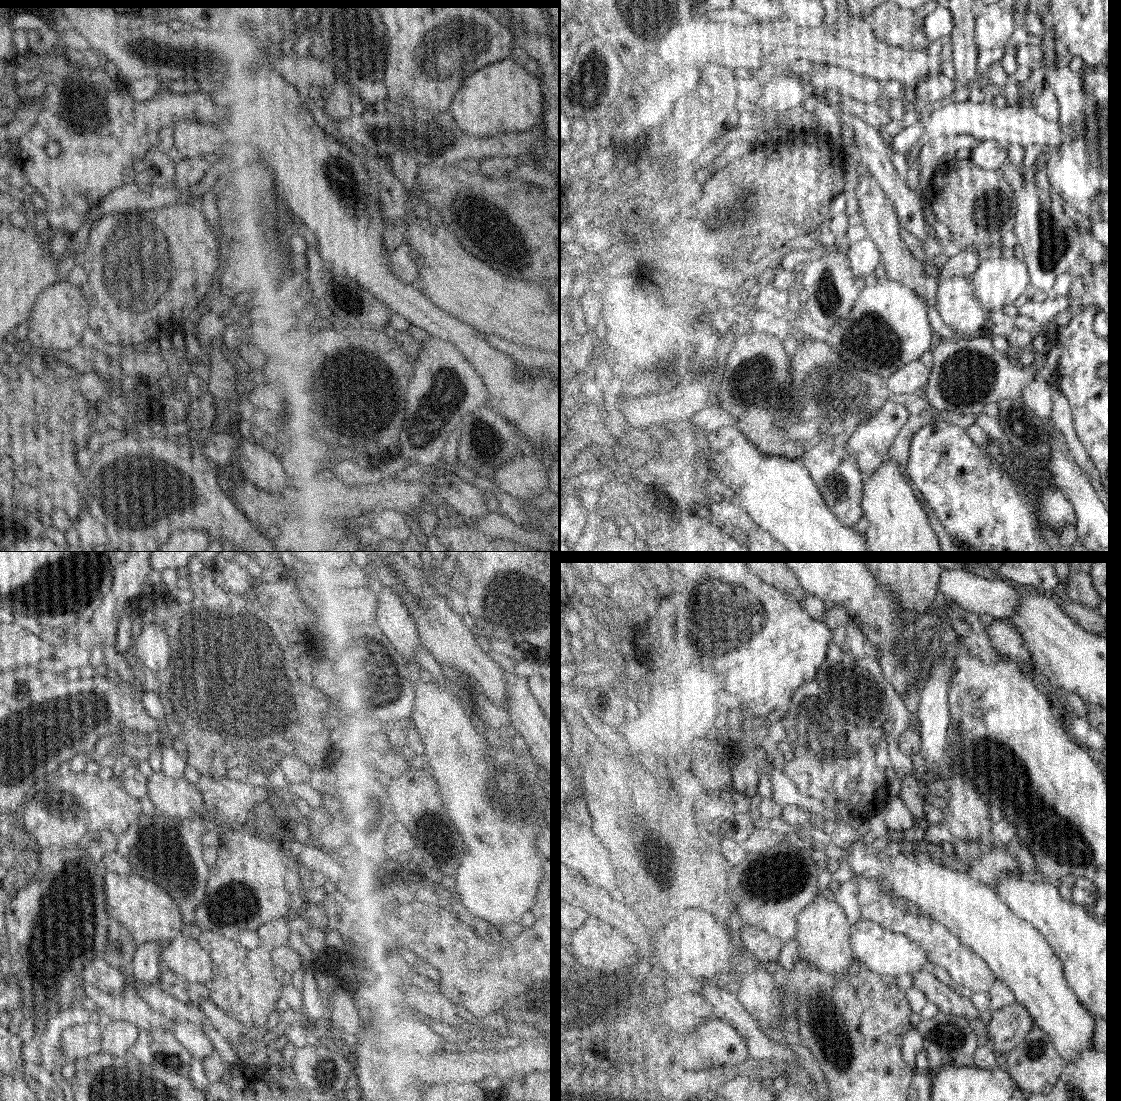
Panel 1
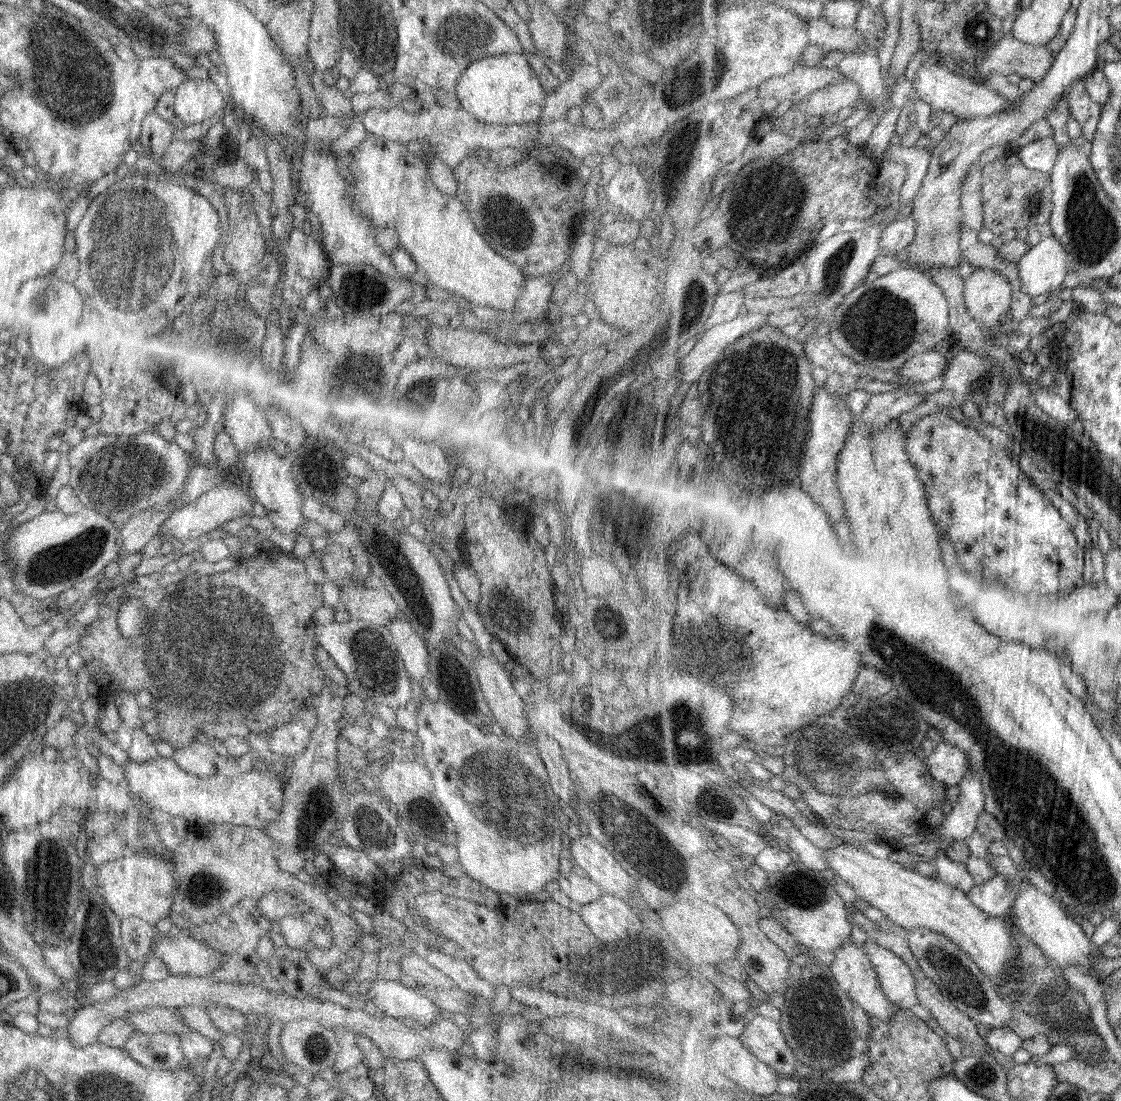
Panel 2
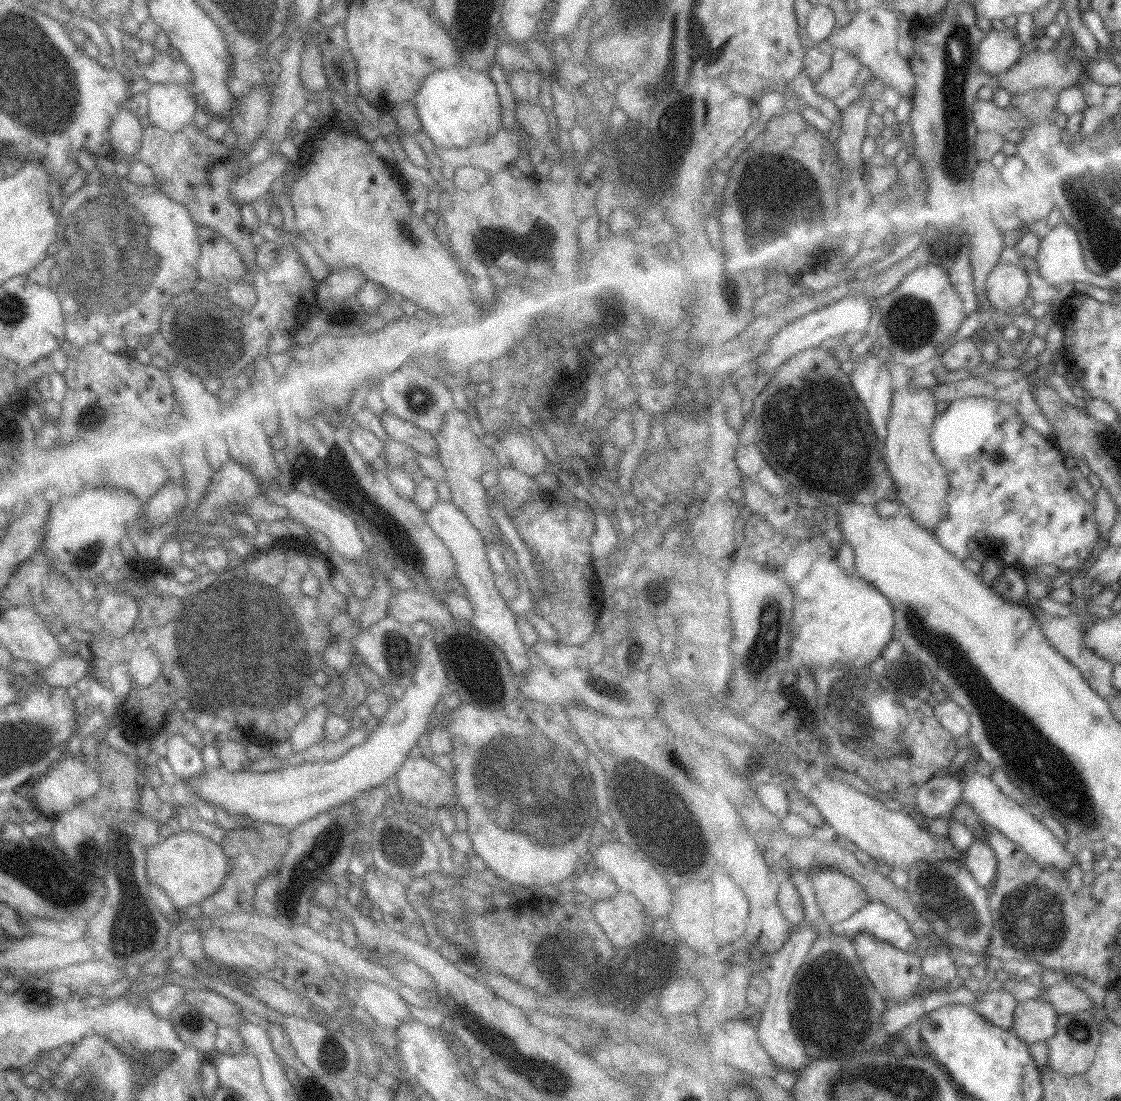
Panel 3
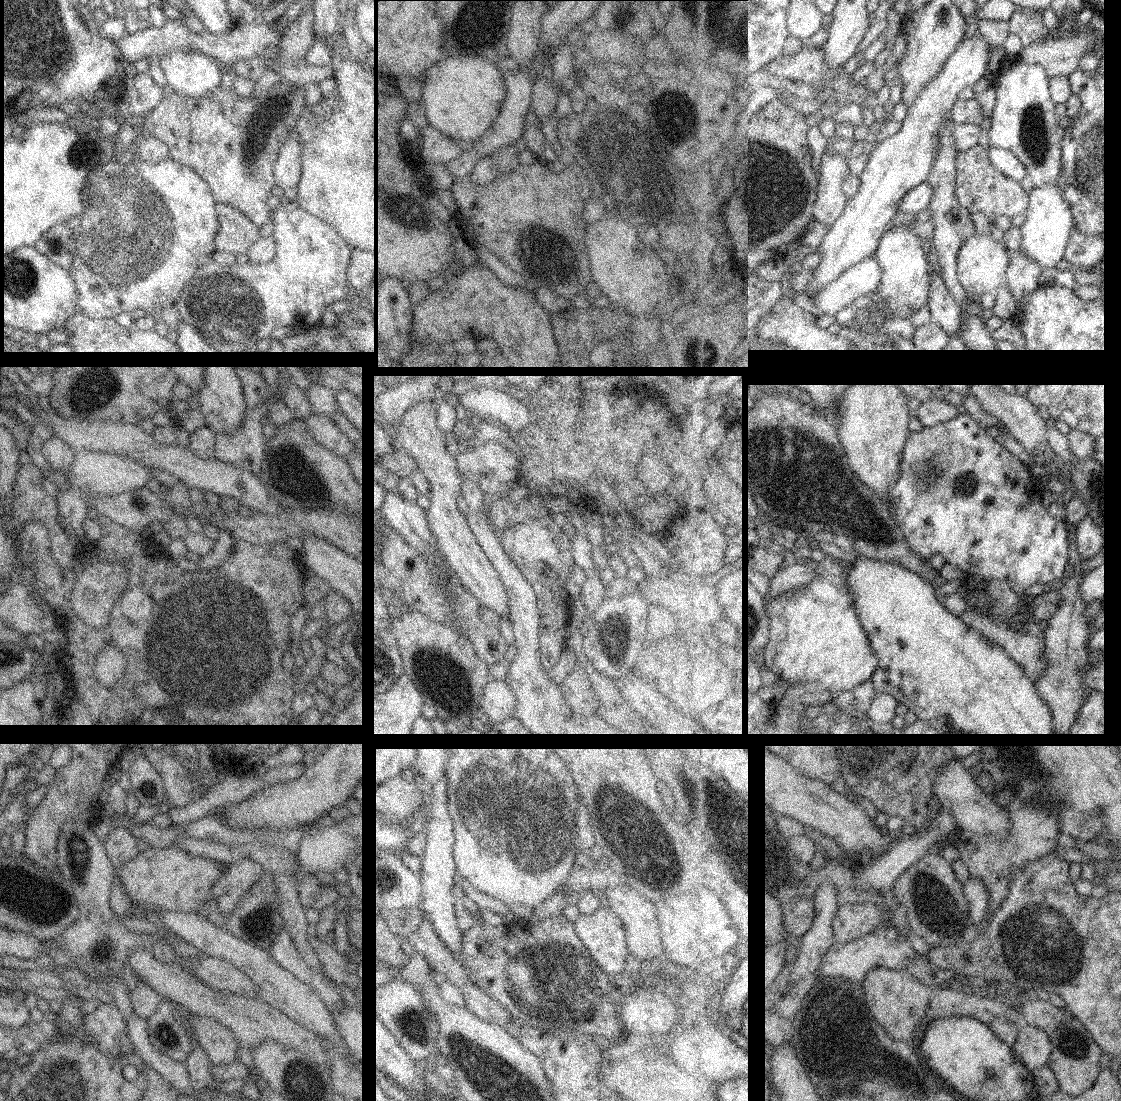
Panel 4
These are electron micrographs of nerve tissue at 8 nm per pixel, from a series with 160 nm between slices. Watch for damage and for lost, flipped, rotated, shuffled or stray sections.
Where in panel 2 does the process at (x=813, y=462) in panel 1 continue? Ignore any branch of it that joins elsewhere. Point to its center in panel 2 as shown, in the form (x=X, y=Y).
(x=832, y=422)

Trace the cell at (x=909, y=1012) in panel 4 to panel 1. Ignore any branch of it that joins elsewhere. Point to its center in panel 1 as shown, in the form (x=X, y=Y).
(x=825, y=936)

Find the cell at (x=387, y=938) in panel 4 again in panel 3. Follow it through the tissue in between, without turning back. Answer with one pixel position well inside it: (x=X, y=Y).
(x=385, y=893)

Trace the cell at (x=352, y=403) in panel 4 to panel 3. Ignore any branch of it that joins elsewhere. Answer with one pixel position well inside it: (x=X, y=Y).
(x=413, y=437)

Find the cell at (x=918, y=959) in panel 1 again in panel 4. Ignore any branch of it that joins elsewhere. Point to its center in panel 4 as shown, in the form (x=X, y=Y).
(x=890, y=948)

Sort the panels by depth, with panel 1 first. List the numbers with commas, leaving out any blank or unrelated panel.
1, 2, 3, 4

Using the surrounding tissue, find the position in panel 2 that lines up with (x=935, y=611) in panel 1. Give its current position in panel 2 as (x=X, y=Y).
(x=971, y=625)

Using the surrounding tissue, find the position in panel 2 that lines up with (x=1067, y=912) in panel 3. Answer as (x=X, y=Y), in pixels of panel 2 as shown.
(x=1062, y=978)

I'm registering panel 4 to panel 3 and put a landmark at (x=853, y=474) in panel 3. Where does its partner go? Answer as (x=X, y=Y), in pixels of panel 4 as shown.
(x=819, y=503)

